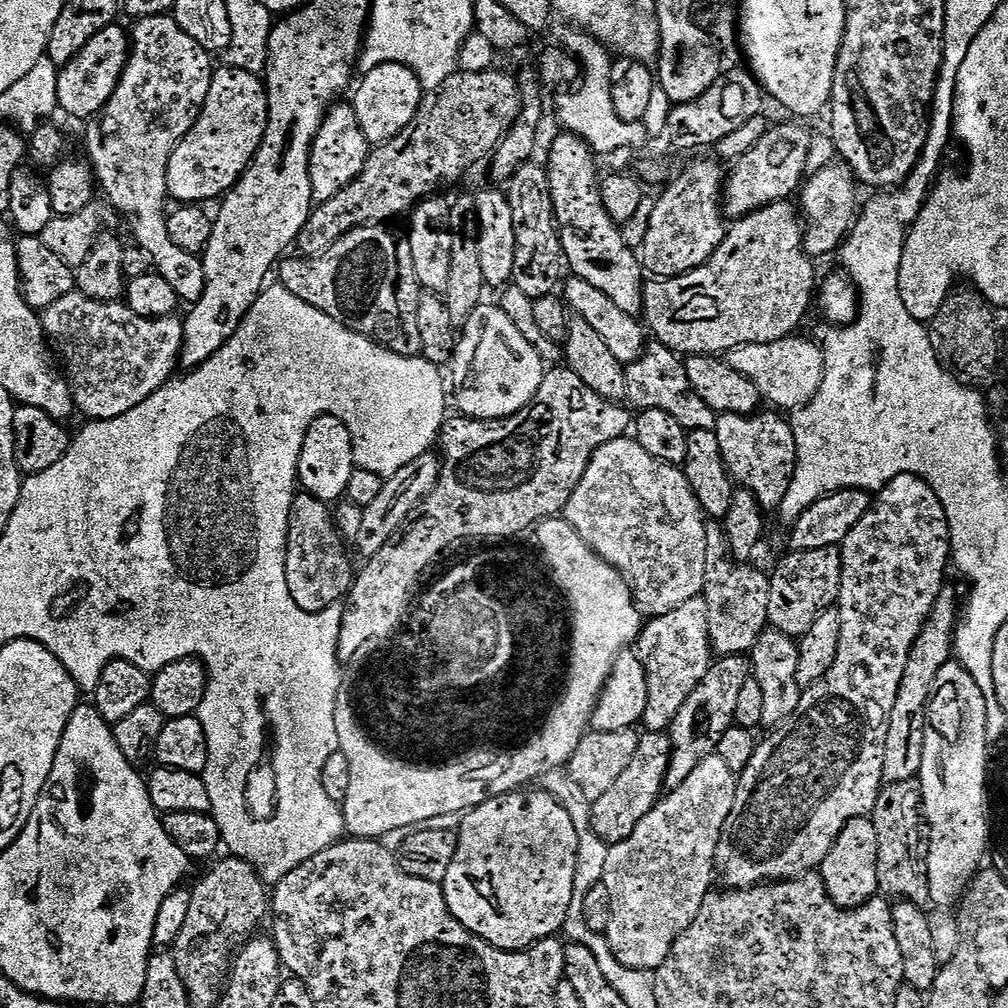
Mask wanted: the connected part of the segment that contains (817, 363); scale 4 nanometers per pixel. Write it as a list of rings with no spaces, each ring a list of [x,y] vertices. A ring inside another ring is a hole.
[[[800,334],[787,336],[778,342],[762,342],[738,346],[726,354],[726,363],[758,386],[761,397],[777,409],[795,410],[810,404],[820,389],[822,375],[822,348],[812,340],[803,340]]]

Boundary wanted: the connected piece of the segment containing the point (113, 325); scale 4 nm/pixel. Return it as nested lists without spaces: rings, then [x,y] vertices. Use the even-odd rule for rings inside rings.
[[[75,290],[43,309],[42,323],[44,335],[48,337],[51,347],[58,356],[60,351],[64,359],[62,372],[72,391],[76,412],[88,416],[84,418],[92,422],[113,420],[146,402],[150,394],[173,379],[175,372],[172,371],[177,371],[180,348],[184,344],[184,322],[179,315],[163,316],[157,320],[142,318],[142,314],[134,314],[127,303],[94,300]]]

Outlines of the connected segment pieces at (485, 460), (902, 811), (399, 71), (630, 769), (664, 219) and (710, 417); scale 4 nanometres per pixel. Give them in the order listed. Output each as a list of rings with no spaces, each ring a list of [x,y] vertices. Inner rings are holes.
[[[556,366],[540,380],[540,385],[536,388],[536,397],[529,399],[525,403],[522,410],[515,412],[513,416],[507,416],[501,420],[474,420],[467,416],[459,414],[453,415],[453,420],[448,420],[444,424],[444,429],[438,432],[438,439],[445,445],[443,453],[448,451],[448,468],[441,468],[439,470],[439,476],[437,478],[440,481],[440,488],[436,489],[436,496],[430,494],[423,497],[420,513],[417,516],[412,516],[408,520],[408,525],[401,527],[389,538],[384,546],[372,557],[366,560],[364,564],[365,568],[355,573],[352,587],[350,589],[350,595],[347,601],[348,609],[343,609],[340,612],[340,618],[345,622],[344,636],[341,637],[341,647],[336,651],[337,657],[341,661],[349,657],[352,652],[358,654],[359,646],[368,639],[368,636],[380,635],[381,632],[387,632],[388,628],[392,628],[392,624],[396,624],[396,616],[400,616],[400,608],[404,608],[404,596],[408,596],[408,588],[412,588],[412,579],[415,579],[416,572],[420,571],[420,568],[432,560],[432,552],[440,552],[440,548],[444,548],[444,544],[448,544],[448,540],[456,540],[456,536],[490,536],[493,538],[499,538],[499,536],[516,536],[519,532],[524,532],[527,528],[535,526],[539,520],[544,520],[547,516],[552,516],[559,513],[565,505],[568,504],[570,494],[575,490],[576,484],[582,478],[582,474],[586,470],[586,466],[590,462],[590,458],[595,454],[598,449],[606,442],[611,440],[621,439],[625,435],[624,432],[633,427],[634,416],[627,407],[616,408],[617,406],[613,401],[604,400],[598,394],[594,394],[592,390],[580,378],[578,374],[574,374],[571,368],[567,366]]]
[[[919,779],[898,782],[897,784],[885,783],[874,802],[870,819],[876,835],[876,877],[880,883],[879,891],[885,897],[895,898],[897,901],[908,900],[912,904],[927,905],[929,903],[930,882],[928,881],[926,844],[923,839],[920,841],[920,832],[922,836],[922,797]]]
[[[383,64],[367,69],[363,75],[364,81],[356,92],[354,107],[365,141],[375,146],[397,136],[410,122],[410,118],[414,118],[422,89],[418,77],[405,64]]]
[[[663,731],[643,733],[640,736],[640,747],[636,757],[632,759],[630,766],[626,766],[626,770],[622,770],[618,782],[614,782],[614,786],[610,786],[610,790],[606,790],[602,798],[591,801],[592,832],[604,843],[604,846],[611,846],[630,838],[630,834],[634,834],[634,826],[638,826],[638,822],[642,822],[642,818],[650,814],[654,795],[652,796],[651,790],[648,789],[648,756],[644,752],[668,754],[671,750],[672,744]]]
[[[719,159],[696,160],[684,168],[681,176],[673,175],[664,192],[657,195],[646,240],[638,249],[640,266],[652,278],[681,276],[706,263],[722,241],[726,220],[718,207],[726,168]]]
[[[659,342],[649,343],[644,353],[625,367],[624,377],[626,400],[633,409],[666,410],[666,414],[670,414],[670,418],[674,418],[686,430],[715,429],[717,413],[708,409],[696,396],[695,390],[690,386],[690,378],[686,378],[684,360],[666,345]]]

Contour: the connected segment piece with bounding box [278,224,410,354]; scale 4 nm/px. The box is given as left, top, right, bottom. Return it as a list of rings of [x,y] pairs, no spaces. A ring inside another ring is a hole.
[[[366,224],[338,238],[321,256],[292,254],[281,259],[278,284],[351,332],[373,340],[386,350],[404,354],[409,351],[410,332],[404,329],[400,288],[396,285],[400,280],[402,252],[396,249],[396,240],[386,229],[379,224]]]

